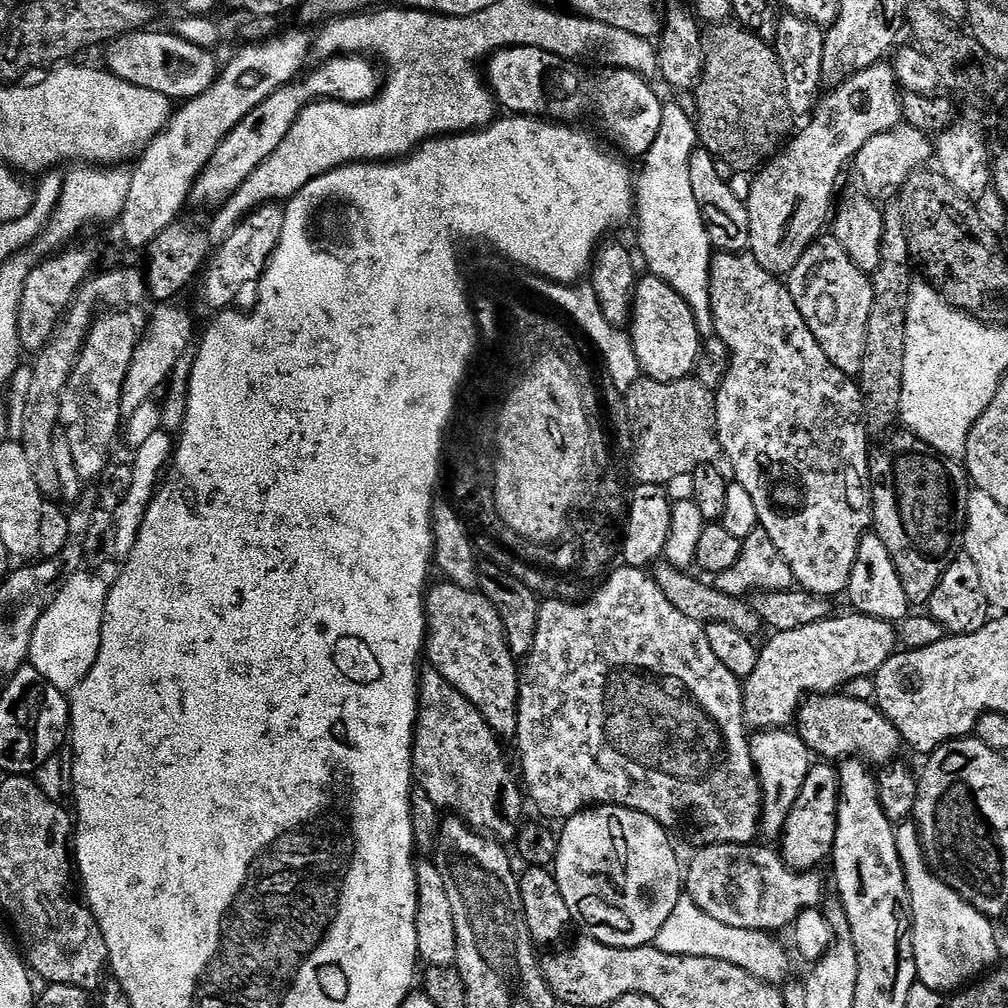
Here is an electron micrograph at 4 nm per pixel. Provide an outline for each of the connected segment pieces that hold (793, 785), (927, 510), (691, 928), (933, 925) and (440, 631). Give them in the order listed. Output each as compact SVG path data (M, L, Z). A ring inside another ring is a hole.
M783 728L757 731L750 743L756 776L760 779L758 828L760 824L766 835L776 838L784 831L786 818L790 818L790 806L798 802L798 790L802 790L802 782L806 782L806 774L812 768L814 757L795 731Z
M893 431L881 448L873 447L868 458L872 523L893 559L909 605L924 606L954 555L952 547L961 543L970 481L960 460L938 454L912 432L899 431Z
M686 894L681 895L678 906L666 918L662 930L658 930L654 947L666 954L693 956L694 958L718 958L718 962L730 962L733 966L742 966L754 978L762 978L767 984L783 985L788 976L788 952L776 941L771 932L758 930L738 930L738 926L726 926L710 918L702 906L698 906Z
M896 826L892 833L904 864L904 881L912 903L912 945L919 983L935 992L955 993L995 965L992 963L1000 956L996 928L992 925L995 923L936 877L924 860L920 831L916 827Z
M447 582L433 583L426 592L426 660L435 671L450 682L486 718L493 732L501 738L512 738L516 734L518 722L518 698L520 697L520 674L518 660L512 655L504 632L502 618L487 598L479 590L463 588Z

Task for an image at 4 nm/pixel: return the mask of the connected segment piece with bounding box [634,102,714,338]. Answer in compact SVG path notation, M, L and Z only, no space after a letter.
M674 102L663 105L662 124L656 135L651 137L652 145L644 156L644 165L634 180L634 191L636 193L636 206L634 209L634 225L636 224L636 236L642 252L646 254L648 272L665 280L690 306L694 316L694 322L698 326L698 334L702 338L713 335L712 331L712 307L710 306L710 270L714 247L710 240L710 234L703 222L703 214L694 198L693 187L690 186L690 158L691 152L698 147L696 135L696 121L686 117L681 107Z

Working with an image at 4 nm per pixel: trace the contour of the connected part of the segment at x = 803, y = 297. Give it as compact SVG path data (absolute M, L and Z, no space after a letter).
M831 234L821 235L812 241L802 258L787 273L786 283L790 298L794 298L794 306L798 306L798 314L806 318L806 326L810 326L810 334L826 350L826 358L842 370L842 374L856 378L862 370L862 354L864 353L864 343L866 342L866 318L870 318L870 306L874 302L874 290L869 273L858 270L854 262L850 262L850 254L842 250L842 245L836 241Z

